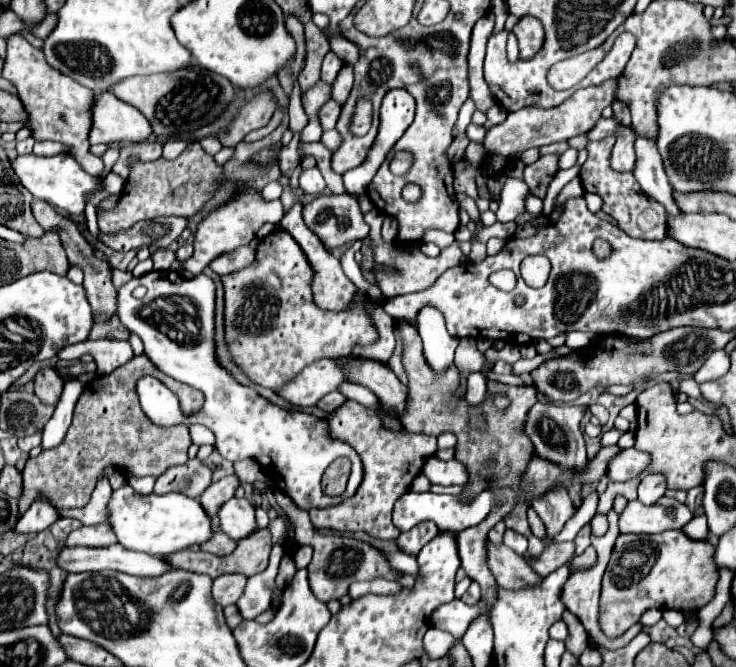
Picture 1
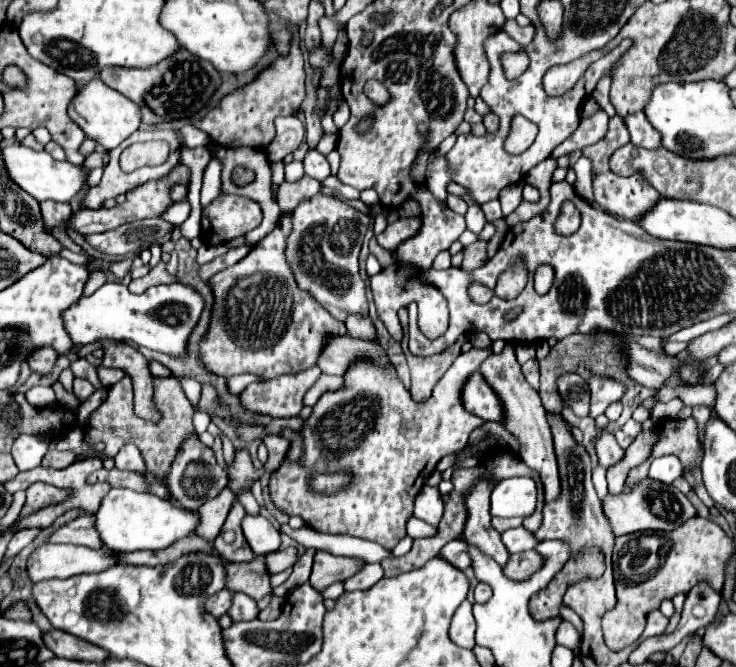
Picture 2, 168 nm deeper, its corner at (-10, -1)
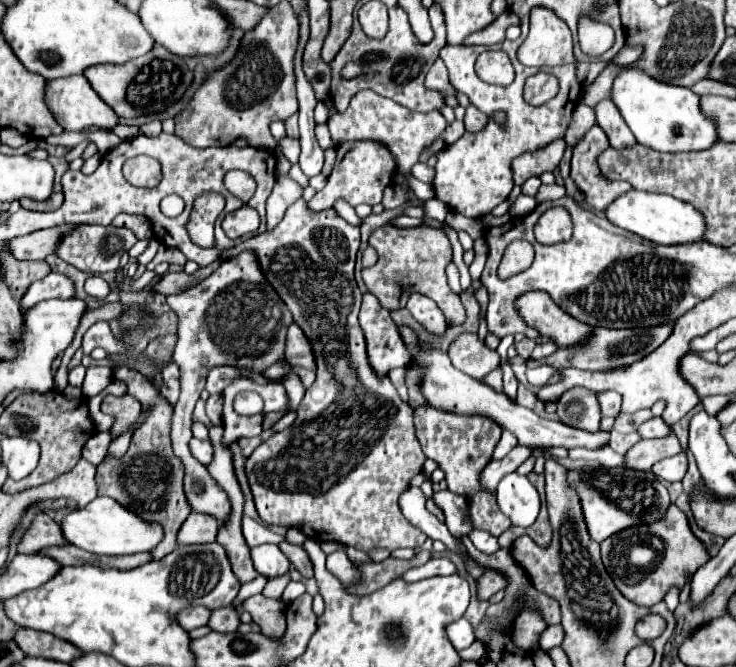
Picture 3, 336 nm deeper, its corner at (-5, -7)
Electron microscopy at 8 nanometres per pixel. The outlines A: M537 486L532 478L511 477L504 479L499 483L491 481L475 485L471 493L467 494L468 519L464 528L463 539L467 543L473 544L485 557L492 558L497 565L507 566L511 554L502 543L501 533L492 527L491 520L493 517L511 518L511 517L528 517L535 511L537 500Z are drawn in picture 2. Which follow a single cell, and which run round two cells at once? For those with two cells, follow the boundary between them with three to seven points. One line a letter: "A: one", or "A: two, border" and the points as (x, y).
A: two, border (497, 483), (491, 489), (488, 502), (488, 513), (492, 517)

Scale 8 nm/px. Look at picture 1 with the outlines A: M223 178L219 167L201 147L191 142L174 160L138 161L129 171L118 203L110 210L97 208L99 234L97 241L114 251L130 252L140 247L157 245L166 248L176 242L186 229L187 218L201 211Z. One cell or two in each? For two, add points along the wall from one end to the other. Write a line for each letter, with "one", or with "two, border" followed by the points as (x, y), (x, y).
A: two, border (186, 218), (178, 215), (155, 216), (137, 220), (120, 231), (99, 230)

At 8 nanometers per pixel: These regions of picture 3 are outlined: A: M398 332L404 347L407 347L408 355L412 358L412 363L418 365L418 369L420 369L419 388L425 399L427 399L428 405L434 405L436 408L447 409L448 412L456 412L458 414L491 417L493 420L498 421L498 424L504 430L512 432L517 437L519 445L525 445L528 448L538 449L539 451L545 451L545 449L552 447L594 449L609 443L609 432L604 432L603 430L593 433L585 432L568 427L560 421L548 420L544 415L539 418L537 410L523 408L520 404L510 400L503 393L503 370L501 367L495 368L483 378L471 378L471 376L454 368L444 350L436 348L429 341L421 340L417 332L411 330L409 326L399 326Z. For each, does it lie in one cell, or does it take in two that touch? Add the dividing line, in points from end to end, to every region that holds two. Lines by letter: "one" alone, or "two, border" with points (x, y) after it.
A: two, border (479, 381), (491, 387), (502, 393)

